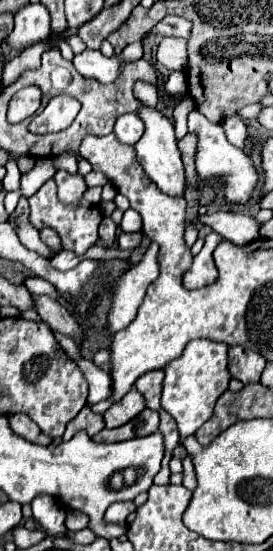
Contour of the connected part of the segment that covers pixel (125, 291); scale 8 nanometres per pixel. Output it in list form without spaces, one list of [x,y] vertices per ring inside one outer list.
[[[150,242],[140,262],[134,264],[126,272],[126,276],[118,280],[112,300],[112,310],[108,314],[112,332],[126,328],[134,320],[148,286],[156,280],[156,276],[160,276],[160,246]]]

